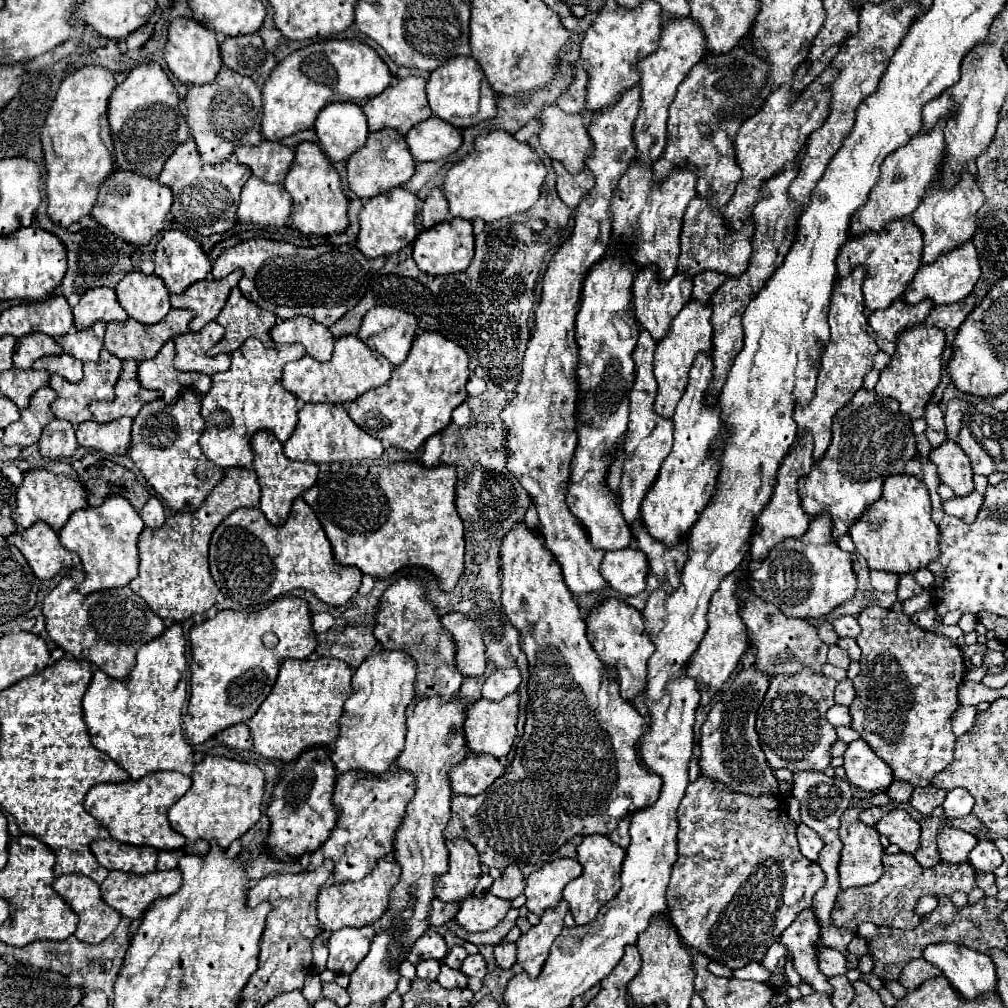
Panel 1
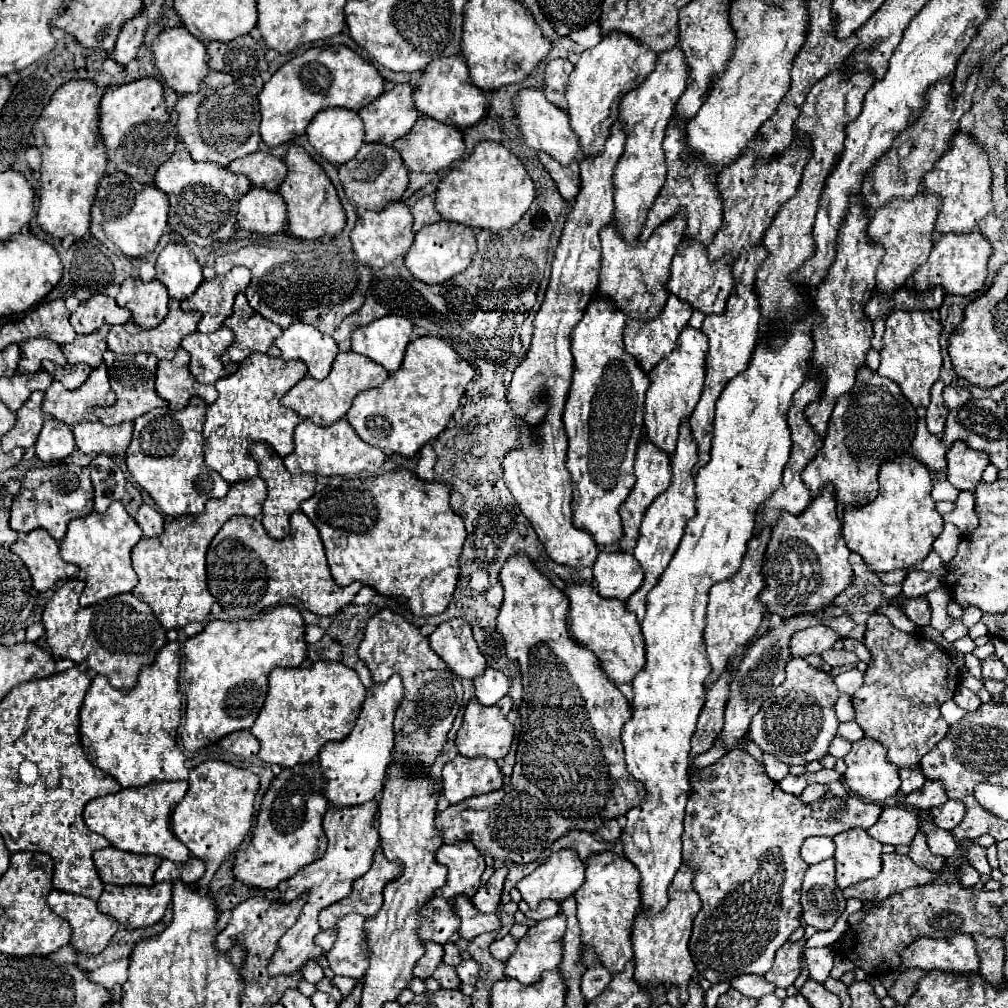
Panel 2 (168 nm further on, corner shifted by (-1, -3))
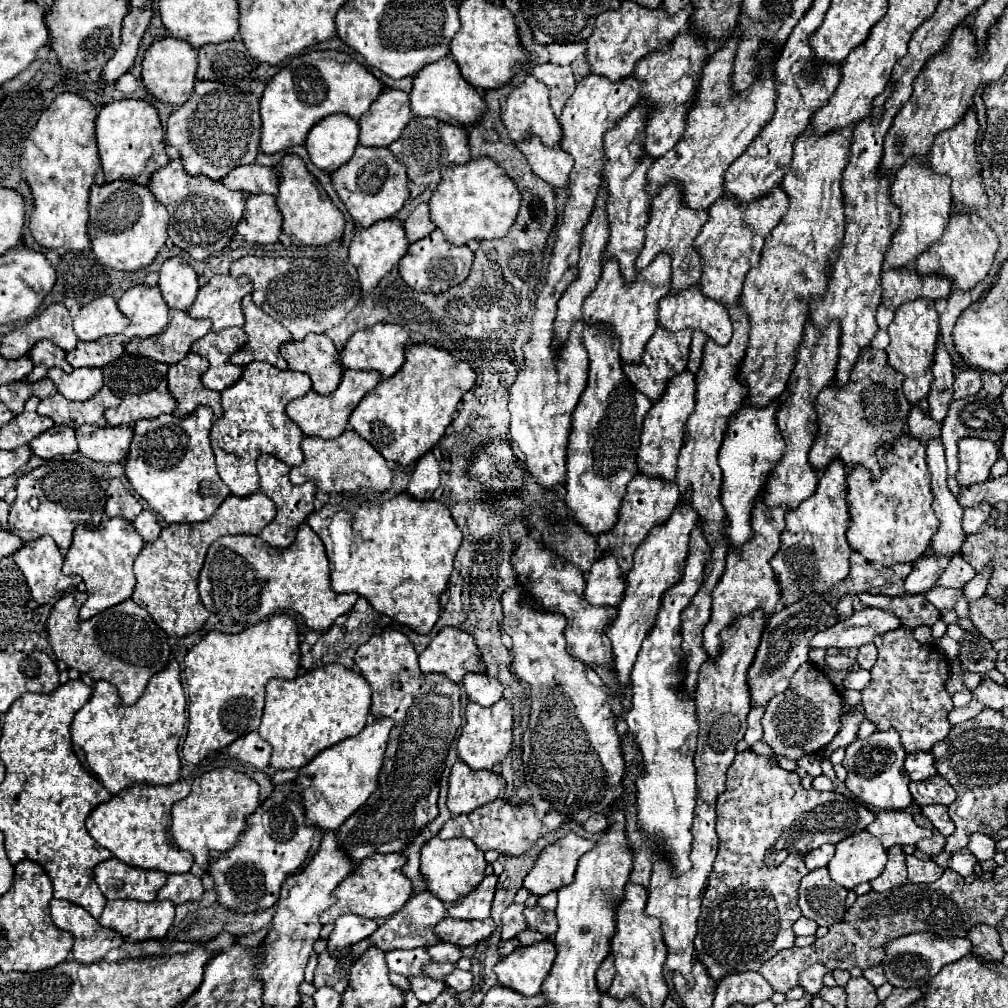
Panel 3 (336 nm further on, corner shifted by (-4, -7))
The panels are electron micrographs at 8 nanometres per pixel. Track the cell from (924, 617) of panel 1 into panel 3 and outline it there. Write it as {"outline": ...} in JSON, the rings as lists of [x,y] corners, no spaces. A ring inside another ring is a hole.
{"outline":[[[860,594],[858,598],[866,606],[890,610],[894,616],[898,616],[898,620],[902,620],[902,626],[906,626],[910,630],[914,630],[920,624],[932,626],[936,620],[940,620],[940,612],[926,600],[924,594],[916,594],[916,596],[904,594],[904,596],[896,596],[896,598]]]}

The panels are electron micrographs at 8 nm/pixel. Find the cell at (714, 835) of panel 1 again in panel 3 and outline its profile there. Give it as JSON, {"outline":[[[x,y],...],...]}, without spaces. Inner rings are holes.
{"outline":[[[752,750],[736,754],[732,766],[728,768],[726,790],[716,800],[716,832],[718,832],[718,838],[720,838],[720,842],[718,842],[718,856],[714,860],[714,870],[710,874],[710,880],[708,880],[708,886],[706,886],[706,894],[704,894],[704,900],[702,900],[702,914],[698,918],[698,934],[694,938],[696,958],[706,966],[708,976],[714,982],[720,982],[724,976],[728,976],[732,972],[746,972],[746,970],[758,972],[764,966],[764,962],[768,962],[772,956],[776,956],[776,952],[780,952],[784,948],[792,948],[794,946],[794,938],[796,938],[796,934],[792,932],[792,924],[802,916],[802,912],[798,908],[798,888],[800,888],[802,876],[808,874],[808,868],[802,862],[802,854],[812,850],[812,848],[816,848],[816,846],[822,846],[826,842],[838,844],[840,840],[844,840],[844,838],[864,830],[874,820],[876,820],[876,814],[872,810],[868,810],[862,802],[854,800],[854,798],[848,798],[848,796],[838,794],[838,792],[818,792],[814,788],[804,790],[800,786],[800,778],[796,776],[796,772],[788,772],[788,770],[776,766],[768,756],[758,756]]]}

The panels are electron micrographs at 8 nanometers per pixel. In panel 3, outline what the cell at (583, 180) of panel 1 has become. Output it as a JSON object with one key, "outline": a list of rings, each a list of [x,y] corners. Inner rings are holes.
{"outline":[[[528,138],[522,144],[518,144],[518,148],[528,158],[530,168],[540,178],[544,178],[554,188],[568,188],[570,170],[574,166],[574,160],[568,152],[560,148],[546,148],[538,138]]]}

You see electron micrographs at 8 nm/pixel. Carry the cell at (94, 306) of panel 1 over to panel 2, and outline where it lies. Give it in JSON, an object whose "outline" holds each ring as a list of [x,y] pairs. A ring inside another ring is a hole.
{"outline":[[[97,294],[71,314],[71,326],[77,334],[91,334],[103,324],[125,324],[129,322],[129,310],[117,306],[117,302],[105,294]]]}

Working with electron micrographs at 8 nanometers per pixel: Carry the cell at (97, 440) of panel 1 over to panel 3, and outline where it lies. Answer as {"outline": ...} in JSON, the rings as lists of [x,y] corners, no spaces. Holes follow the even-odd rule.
{"outline":[[[84,424],[76,430],[78,450],[90,458],[100,462],[126,462],[128,448],[132,442],[132,426],[96,426]]]}

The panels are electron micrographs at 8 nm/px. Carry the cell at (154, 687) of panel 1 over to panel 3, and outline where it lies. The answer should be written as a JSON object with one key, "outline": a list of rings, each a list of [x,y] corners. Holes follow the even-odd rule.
{"outline":[[[172,660],[162,672],[156,672],[150,678],[144,696],[132,706],[126,706],[120,702],[120,696],[114,684],[106,680],[98,680],[94,686],[92,698],[76,712],[74,722],[70,726],[70,734],[72,734],[72,742],[84,752],[88,770],[104,784],[104,788],[110,794],[120,794],[122,790],[132,788],[134,784],[168,786],[180,780],[178,742],[180,742],[184,724],[186,724],[186,696],[180,684],[180,666],[176,660]]]}

